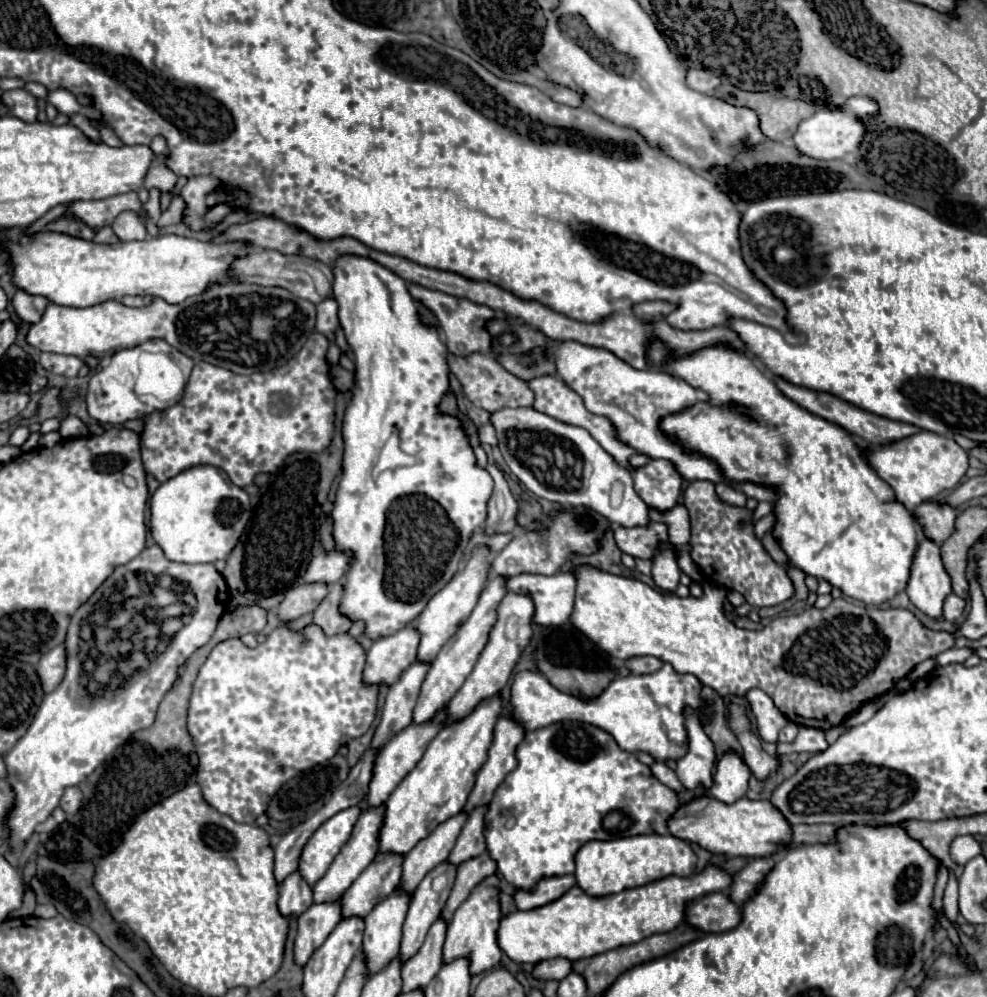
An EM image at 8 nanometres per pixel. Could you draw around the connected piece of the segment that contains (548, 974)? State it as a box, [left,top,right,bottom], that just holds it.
[533,958,573,980]

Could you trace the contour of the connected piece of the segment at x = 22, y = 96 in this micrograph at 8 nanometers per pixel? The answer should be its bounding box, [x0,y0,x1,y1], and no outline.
[3,90,37,122]

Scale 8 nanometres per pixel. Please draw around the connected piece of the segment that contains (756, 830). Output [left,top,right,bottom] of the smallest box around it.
[669,798,793,858]

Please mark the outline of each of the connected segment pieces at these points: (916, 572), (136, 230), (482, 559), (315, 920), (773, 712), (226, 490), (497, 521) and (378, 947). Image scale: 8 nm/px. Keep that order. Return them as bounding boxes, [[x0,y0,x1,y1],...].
[[907,538,951,620],[111,210,147,242],[417,546,491,662],[295,900,341,966],[745,688,789,742],[151,466,249,564],[487,464,517,532],[363,884,411,974]]

